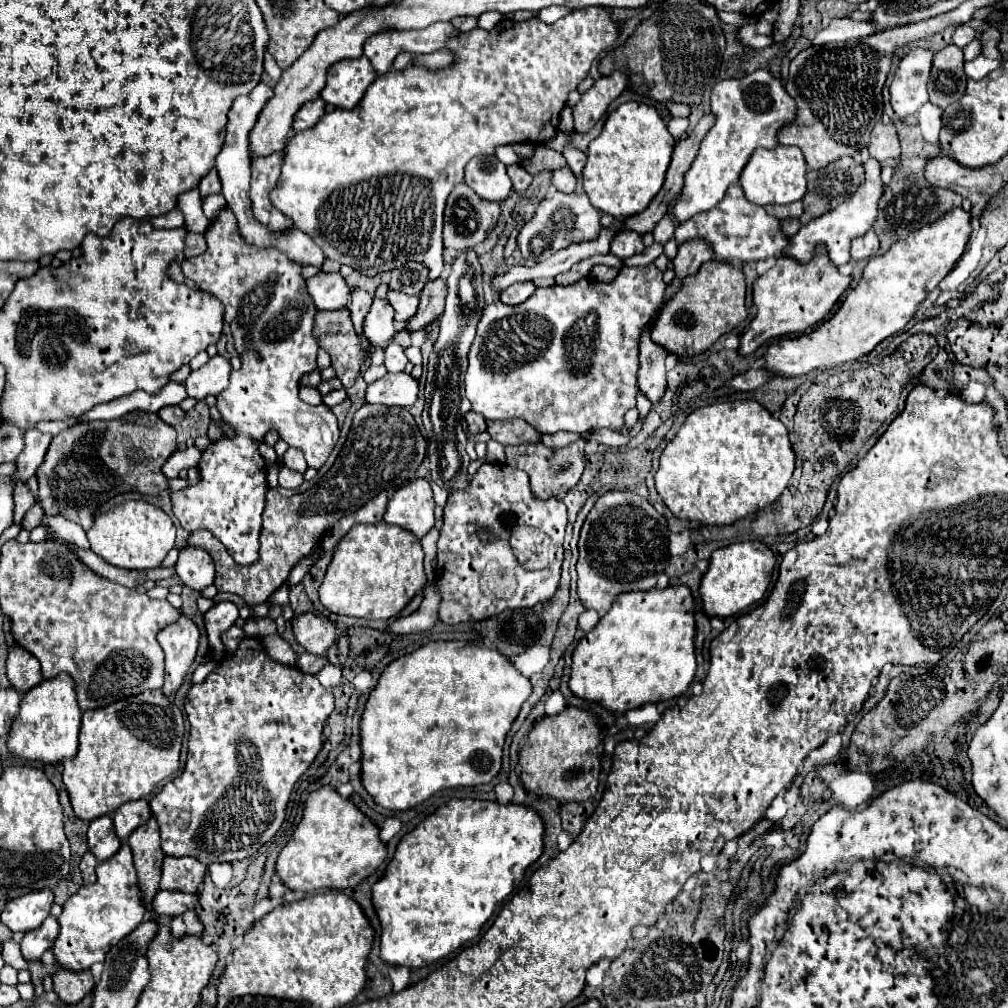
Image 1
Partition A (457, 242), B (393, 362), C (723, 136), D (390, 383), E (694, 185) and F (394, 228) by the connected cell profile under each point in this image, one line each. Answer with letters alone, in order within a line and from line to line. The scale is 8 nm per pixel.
A
B
C E
D
F

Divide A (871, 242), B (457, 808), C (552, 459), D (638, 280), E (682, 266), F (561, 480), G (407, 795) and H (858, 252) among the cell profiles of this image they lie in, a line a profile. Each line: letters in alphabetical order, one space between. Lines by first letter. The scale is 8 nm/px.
A H
B
C F
D
E
G

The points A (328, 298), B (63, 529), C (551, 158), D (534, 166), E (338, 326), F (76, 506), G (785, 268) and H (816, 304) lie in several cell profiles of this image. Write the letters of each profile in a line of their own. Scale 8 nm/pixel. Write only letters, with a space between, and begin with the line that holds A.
A
B
C D
E
F
G H

